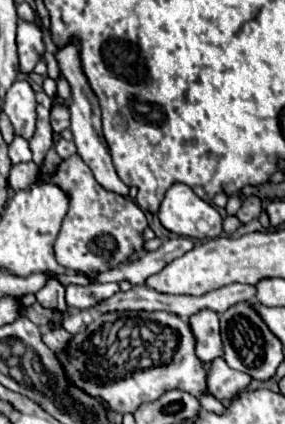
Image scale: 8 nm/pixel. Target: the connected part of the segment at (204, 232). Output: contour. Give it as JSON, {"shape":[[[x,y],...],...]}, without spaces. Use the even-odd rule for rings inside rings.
{"shape":[[[173,184],[159,208],[161,224],[179,236],[215,238],[221,236],[221,216],[217,208],[201,200],[187,184]]]}

